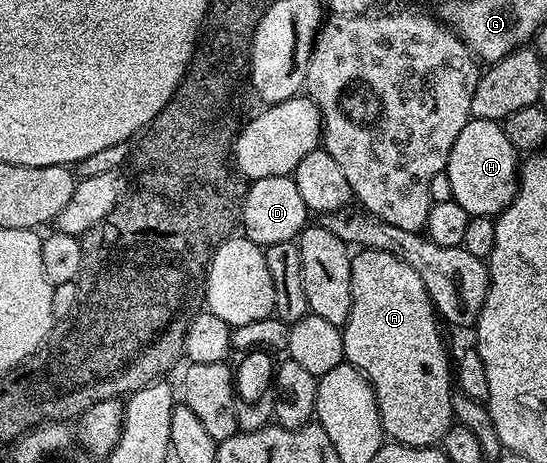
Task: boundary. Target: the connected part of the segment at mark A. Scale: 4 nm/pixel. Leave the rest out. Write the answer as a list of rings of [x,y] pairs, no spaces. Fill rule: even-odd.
[[[360,249],[353,254],[352,272],[350,273],[350,289],[352,290],[352,304],[350,305],[350,317],[344,322],[344,358],[351,367],[356,367],[368,378],[372,388],[376,391],[378,401],[378,413],[384,426],[384,434],[391,442],[405,443],[408,447],[430,447],[439,444],[443,440],[444,434],[454,426],[454,416],[452,414],[452,396],[454,394],[454,367],[448,363],[448,351],[444,348],[444,339],[440,336],[440,327],[436,308],[433,307],[430,296],[428,296],[426,285],[418,273],[406,263],[398,261],[398,257],[390,257],[390,253],[381,251],[370,251]]]

